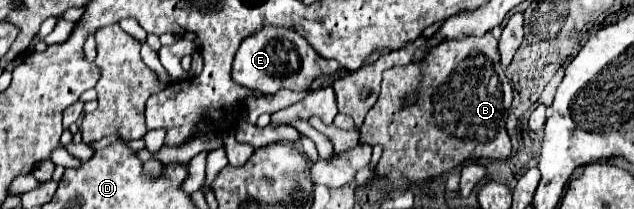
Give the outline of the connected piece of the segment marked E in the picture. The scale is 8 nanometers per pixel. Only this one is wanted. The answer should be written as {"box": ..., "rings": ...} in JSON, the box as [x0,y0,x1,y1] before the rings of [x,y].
{"box":[232,28,338,94],"rings":[[[262,28],[260,34],[248,36],[232,62],[232,80],[244,88],[260,90],[266,94],[276,94],[282,88],[288,90],[310,90],[314,80],[332,74],[338,70],[338,62],[320,58],[304,38],[300,38],[294,30],[288,28]]]}

